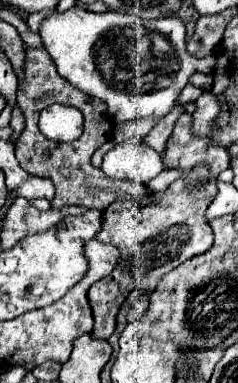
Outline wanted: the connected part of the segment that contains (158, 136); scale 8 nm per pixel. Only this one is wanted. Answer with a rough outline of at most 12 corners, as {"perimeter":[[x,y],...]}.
{"perimeter":[[175,105],[167,117],[153,127],[145,143],[163,155],[173,125],[183,107]]}

